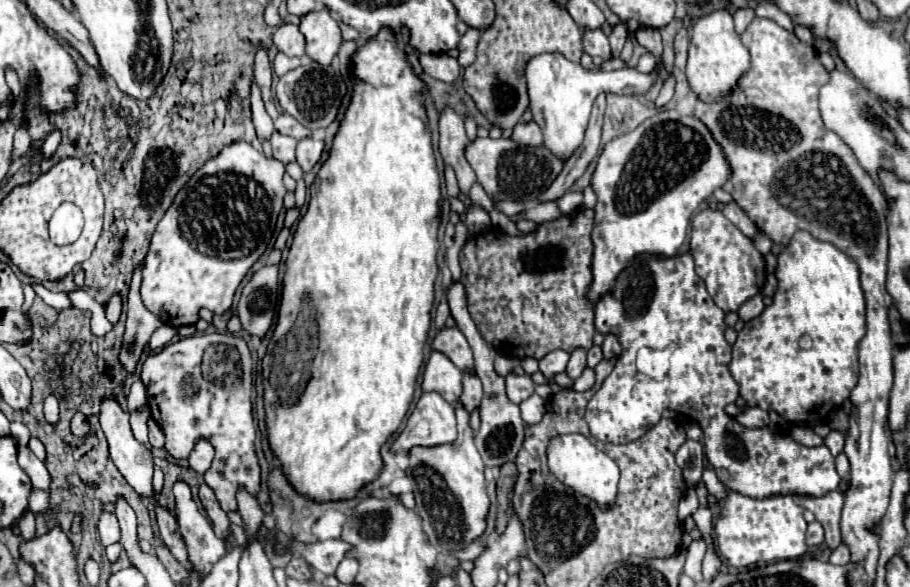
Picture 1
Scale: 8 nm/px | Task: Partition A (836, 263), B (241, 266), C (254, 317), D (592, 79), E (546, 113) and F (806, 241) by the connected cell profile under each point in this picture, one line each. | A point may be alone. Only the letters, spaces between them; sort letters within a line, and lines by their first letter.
A F
B
C
D E

